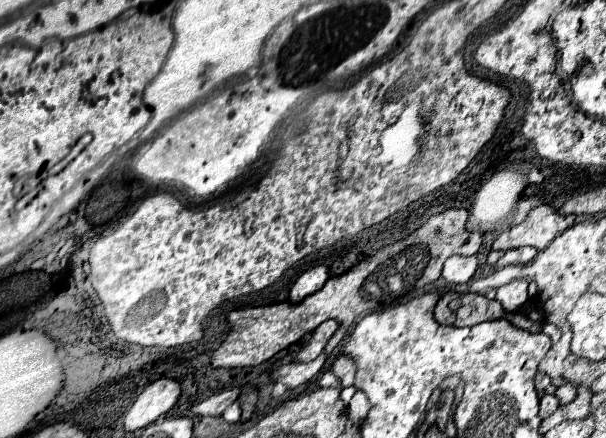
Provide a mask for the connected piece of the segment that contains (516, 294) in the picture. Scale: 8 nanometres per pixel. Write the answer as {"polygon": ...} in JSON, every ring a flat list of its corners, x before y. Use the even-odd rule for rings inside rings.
{"polygon":[[512,280,498,288,496,300,504,306,504,310,514,312,528,300,528,282,526,280]]}

